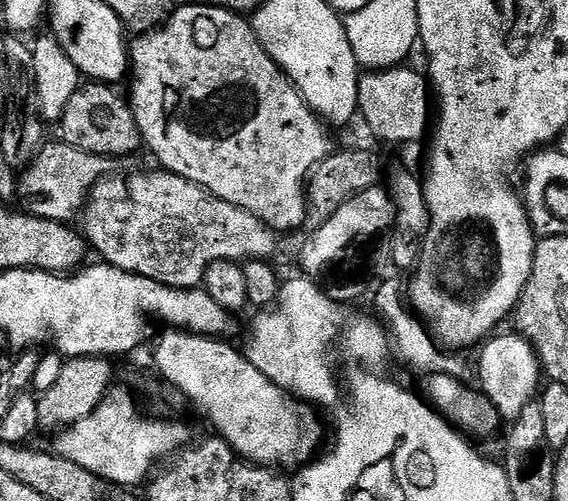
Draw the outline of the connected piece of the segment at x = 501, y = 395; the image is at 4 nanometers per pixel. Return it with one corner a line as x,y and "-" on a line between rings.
510,333
510,335
501,334
494,334
480,348
480,350
482,349
481,360
477,363
477,375
481,378
479,387
485,398
493,404
498,416
505,417
505,415
509,415
508,417
516,417
520,415
522,408
532,400
529,398
532,395
534,398
538,394
543,372
534,352
520,335
516,333

